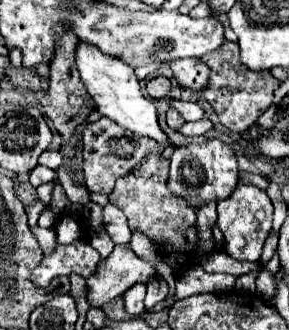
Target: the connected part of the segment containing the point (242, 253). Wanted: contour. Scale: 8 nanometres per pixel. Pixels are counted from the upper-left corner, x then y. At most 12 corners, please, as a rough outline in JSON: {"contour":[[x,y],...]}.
{"contour":[[239,181],[217,203],[233,259],[257,261],[271,231],[265,191]]}

